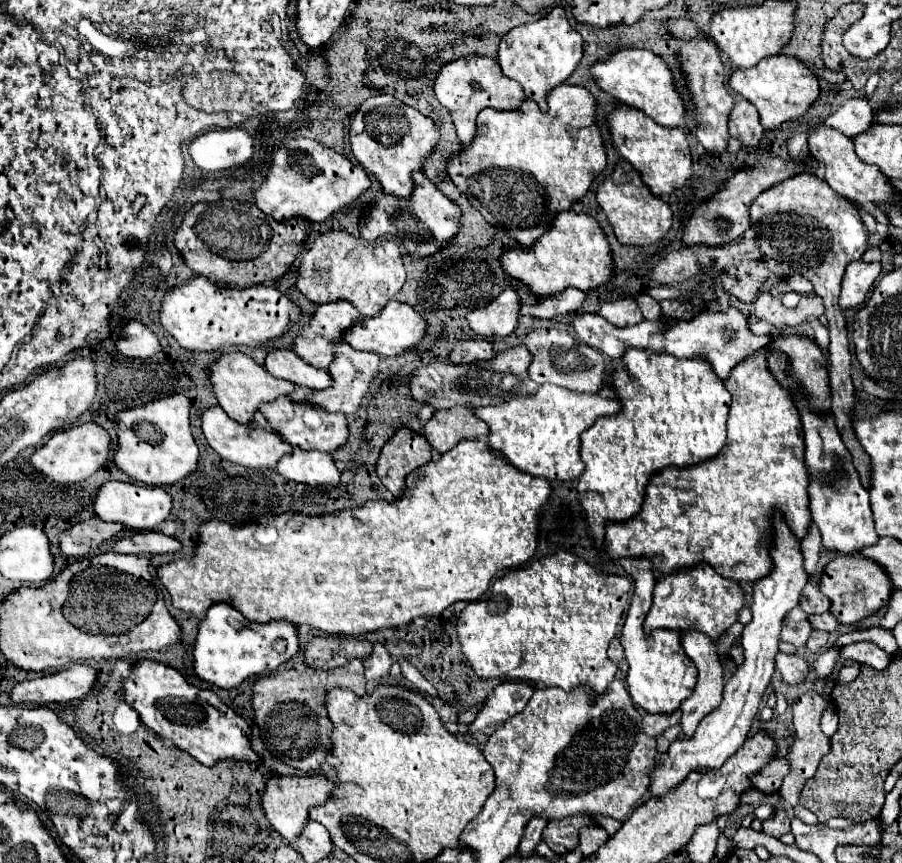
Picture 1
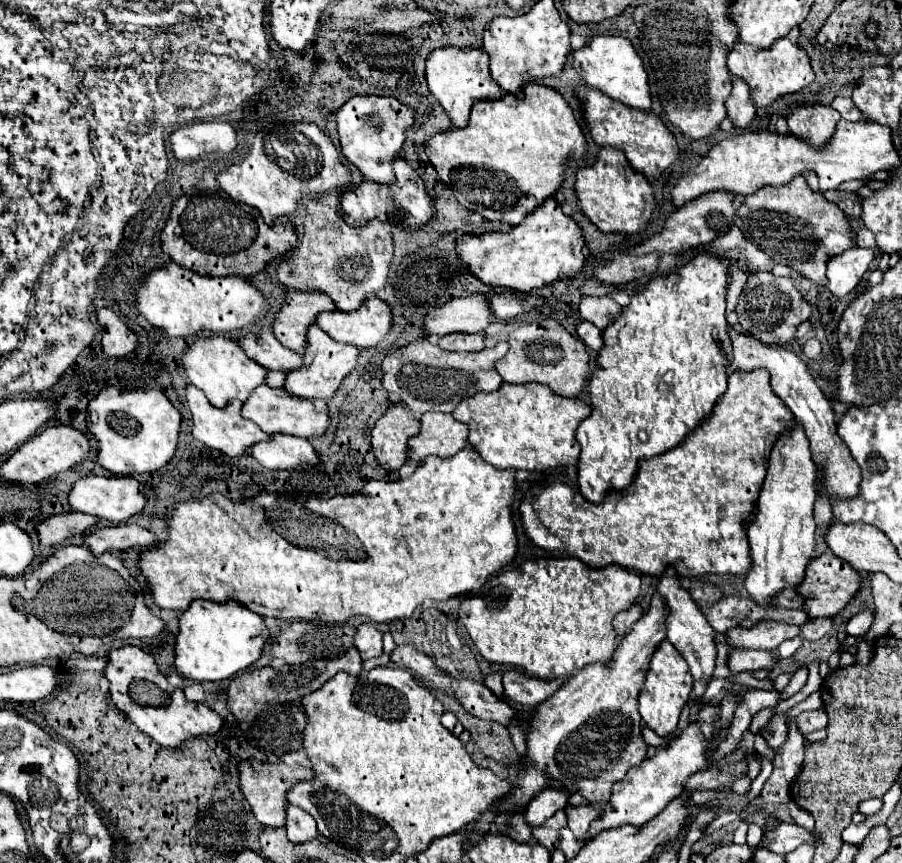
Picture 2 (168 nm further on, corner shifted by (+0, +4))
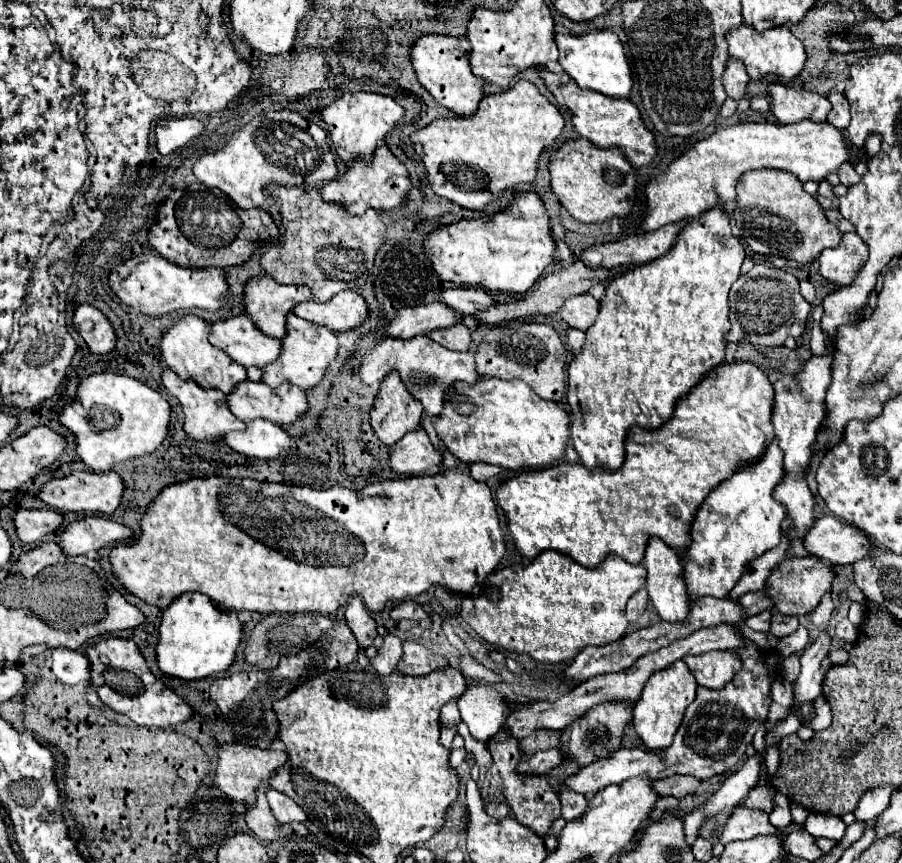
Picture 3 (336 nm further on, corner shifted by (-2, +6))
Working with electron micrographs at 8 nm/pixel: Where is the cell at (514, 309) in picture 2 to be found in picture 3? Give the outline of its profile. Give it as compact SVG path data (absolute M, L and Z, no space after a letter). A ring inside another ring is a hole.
M473 286L443 290L439 300L443 300L445 304L451 304L451 308L455 308L459 314L477 314L497 304L491 294Z

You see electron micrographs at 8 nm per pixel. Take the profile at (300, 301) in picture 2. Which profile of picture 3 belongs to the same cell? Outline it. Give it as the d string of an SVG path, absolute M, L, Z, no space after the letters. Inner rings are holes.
M271 276L253 278L245 288L247 314L261 332L277 340L285 338L285 316L305 300L313 300L313 292L307 286L283 286Z

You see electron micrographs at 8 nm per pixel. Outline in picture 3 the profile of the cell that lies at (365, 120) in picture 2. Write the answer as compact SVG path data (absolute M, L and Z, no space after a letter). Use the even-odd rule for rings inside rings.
M375 92L345 94L321 110L321 118L327 124L327 132L333 142L333 148L337 150L339 158L345 164L353 160L371 162L375 150L385 144L387 132L395 128L395 124L403 118L403 114L405 110L391 96L383 96Z

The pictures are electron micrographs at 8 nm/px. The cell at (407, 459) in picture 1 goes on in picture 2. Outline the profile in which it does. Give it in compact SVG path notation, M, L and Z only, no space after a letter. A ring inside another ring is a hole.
M399 402L389 404L385 414L371 430L373 450L379 464L387 470L399 470L407 460L407 440L419 432L421 424L411 410Z

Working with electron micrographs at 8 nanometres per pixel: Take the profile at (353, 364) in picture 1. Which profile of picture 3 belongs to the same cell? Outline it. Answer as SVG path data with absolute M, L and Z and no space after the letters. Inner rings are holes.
M295 314L287 316L287 340L281 340L281 344L283 344L283 352L279 360L275 360L263 370L263 382L269 384L271 388L279 388L283 382L289 382L291 386L303 390L315 388L323 380L327 368L331 366L331 362L337 358L339 352L339 342L335 332L327 330L325 326L307 322Z

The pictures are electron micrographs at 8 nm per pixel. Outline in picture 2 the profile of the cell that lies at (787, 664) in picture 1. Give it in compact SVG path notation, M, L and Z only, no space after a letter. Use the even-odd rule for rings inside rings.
M733 650L729 652L727 666L733 674L739 672L751 672L751 670L761 670L761 668L773 668L775 660L771 652L761 652L761 650Z

